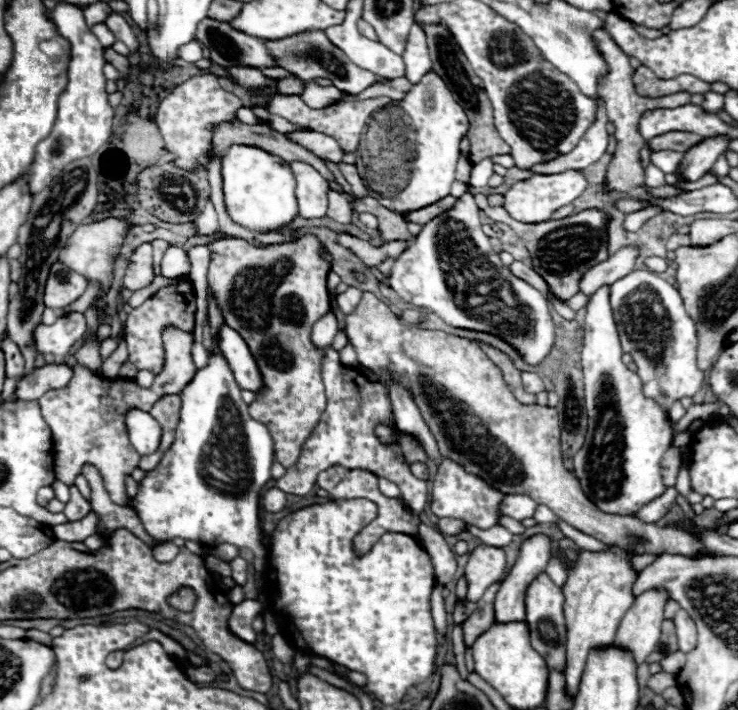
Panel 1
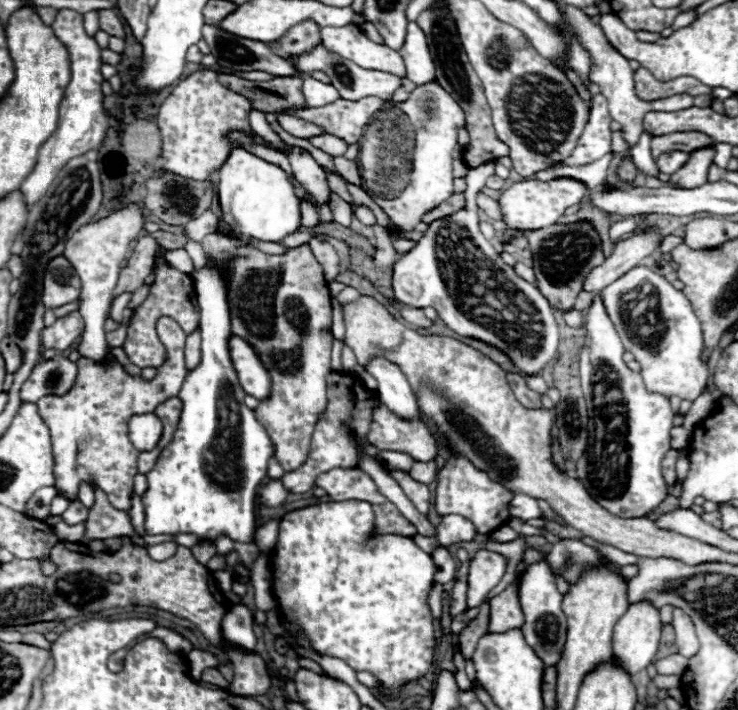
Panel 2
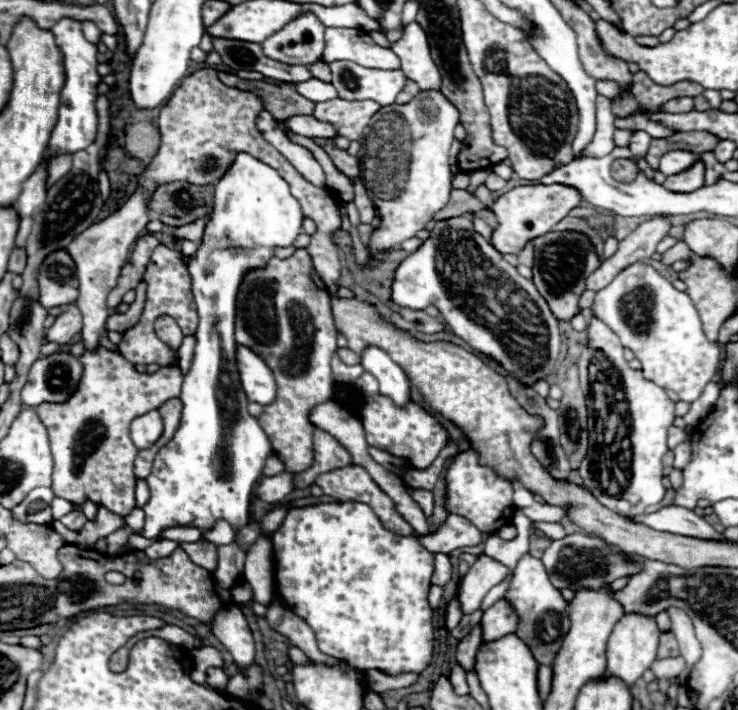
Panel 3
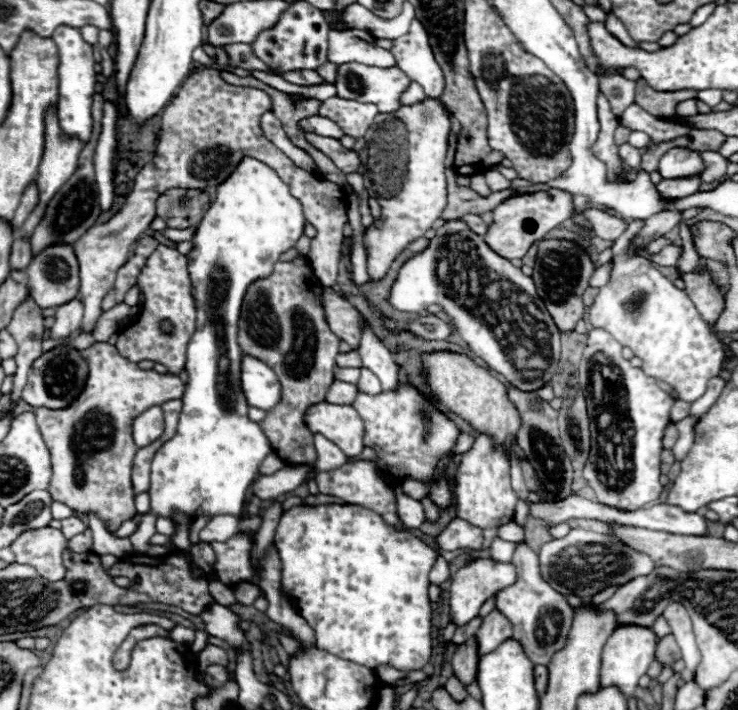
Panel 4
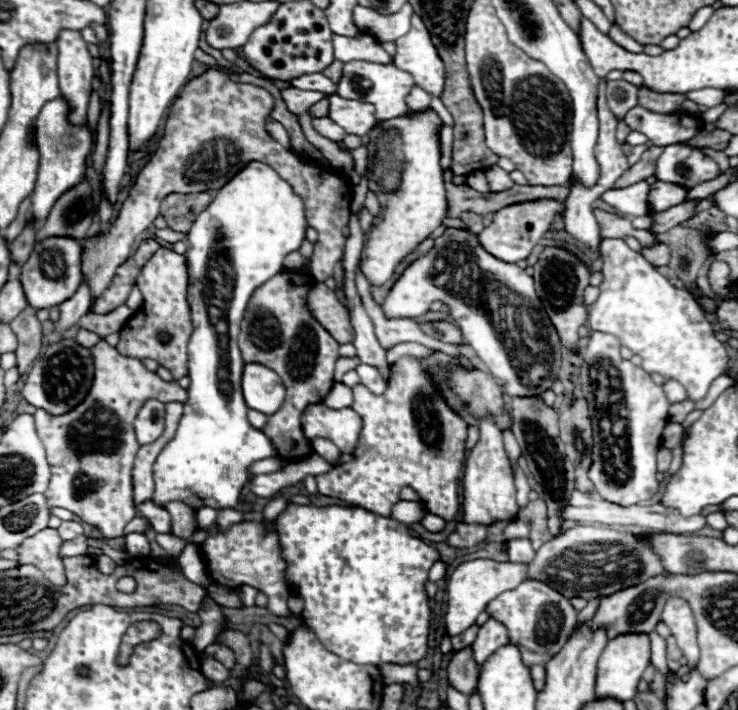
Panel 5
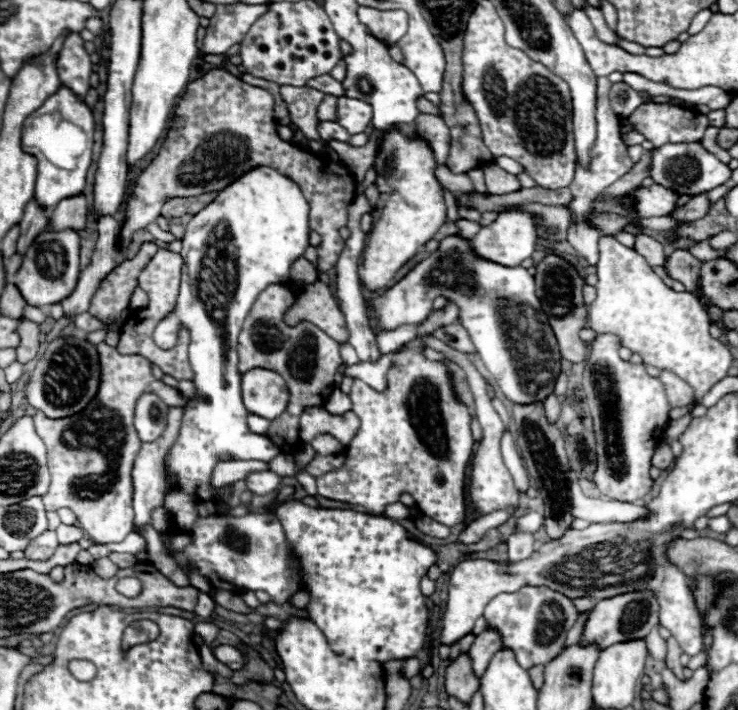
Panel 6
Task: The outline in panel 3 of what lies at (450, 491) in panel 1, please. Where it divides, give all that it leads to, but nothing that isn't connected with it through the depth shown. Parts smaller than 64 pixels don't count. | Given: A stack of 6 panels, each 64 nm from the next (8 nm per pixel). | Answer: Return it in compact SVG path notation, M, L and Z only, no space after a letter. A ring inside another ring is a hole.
M466 450L454 458L446 474L446 490L448 490L446 508L452 514L458 514L470 520L480 532L496 532L500 526L506 526L512 522L512 512L514 512L512 484L506 478L498 476L492 468L482 466L478 462L476 450Z

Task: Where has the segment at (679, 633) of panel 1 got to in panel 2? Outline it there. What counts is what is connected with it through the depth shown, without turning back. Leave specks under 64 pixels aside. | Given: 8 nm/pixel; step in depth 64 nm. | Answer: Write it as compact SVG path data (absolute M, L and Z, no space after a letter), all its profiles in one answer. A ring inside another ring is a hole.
M674 608L674 620L672 620L672 628L674 628L674 634L676 634L676 646L678 646L678 652L686 658L692 658L698 654L700 650L700 642L698 642L698 636L696 636L696 630L694 630L694 624L690 620L690 616L686 616L682 610Z

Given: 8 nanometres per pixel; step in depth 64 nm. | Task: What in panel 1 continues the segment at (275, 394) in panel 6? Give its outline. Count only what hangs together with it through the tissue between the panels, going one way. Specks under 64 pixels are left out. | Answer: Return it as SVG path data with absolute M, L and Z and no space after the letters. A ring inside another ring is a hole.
M226 324L222 326L222 332L220 332L220 348L234 372L234 378L238 380L238 386L250 392L260 392L264 386L260 368L254 356L250 354L250 348L244 342L244 338Z

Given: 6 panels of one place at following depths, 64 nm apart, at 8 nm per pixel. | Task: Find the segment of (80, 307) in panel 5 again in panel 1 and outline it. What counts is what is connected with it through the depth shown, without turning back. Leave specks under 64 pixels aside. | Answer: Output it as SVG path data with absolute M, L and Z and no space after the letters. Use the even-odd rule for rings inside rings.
M74 312L66 318L58 318L54 324L44 326L40 324L34 332L36 348L40 354L56 354L58 358L66 356L68 350L76 340L80 340L86 334L86 320L82 314Z

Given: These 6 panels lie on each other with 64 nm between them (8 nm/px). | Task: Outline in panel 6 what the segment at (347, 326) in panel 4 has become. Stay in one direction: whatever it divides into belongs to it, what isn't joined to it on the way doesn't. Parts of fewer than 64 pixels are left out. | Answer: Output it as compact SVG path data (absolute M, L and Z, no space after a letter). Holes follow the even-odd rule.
M314 282L304 286L296 302L286 310L286 324L294 326L298 322L310 322L326 332L340 344L348 340L348 330L338 302L324 282Z

